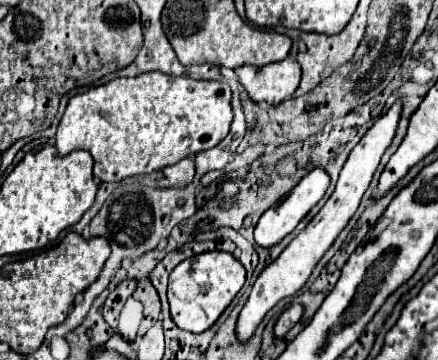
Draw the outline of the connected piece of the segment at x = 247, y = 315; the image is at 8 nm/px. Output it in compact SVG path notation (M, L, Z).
M396 100L392 104L392 108L384 116L378 116L374 120L374 124L362 136L362 140L352 148L352 152L350 152L350 156L348 156L342 172L340 172L340 178L338 178L338 184L336 184L334 194L326 200L326 204L310 220L310 224L284 248L284 252L272 264L268 264L262 270L262 274L258 276L256 284L252 286L252 294L250 294L250 298L248 298L246 306L242 308L240 318L238 318L236 332L238 332L238 338L240 340L246 340L246 338L250 338L254 334L256 326L262 322L262 318L266 316L266 312L274 304L278 304L286 296L296 294L304 286L304 282L312 274L312 270L318 264L318 260L324 256L324 252L332 246L332 242L336 240L336 236L348 224L348 220L352 218L352 214L356 212L356 208L360 204L362 194L366 192L366 188L368 188L368 184L372 180L372 174L376 172L376 168L380 164L382 154L388 150L388 146L394 140L394 134L396 134L398 122L400 122L400 112L402 112L402 100Z

